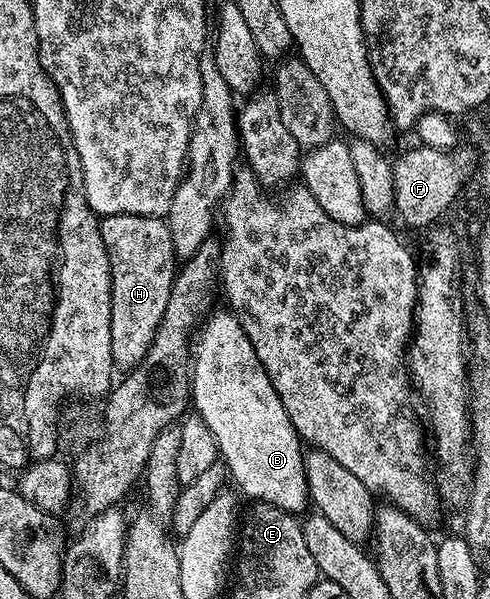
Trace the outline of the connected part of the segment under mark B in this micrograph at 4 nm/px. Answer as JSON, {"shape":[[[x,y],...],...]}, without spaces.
{"shape":[[[229,309],[217,310],[207,313],[192,342],[193,409],[210,429],[217,453],[243,495],[254,494],[250,496],[257,501],[301,515],[311,505],[303,443],[238,317]]]}

